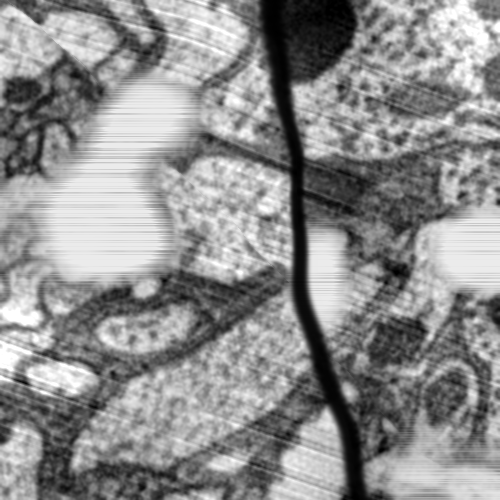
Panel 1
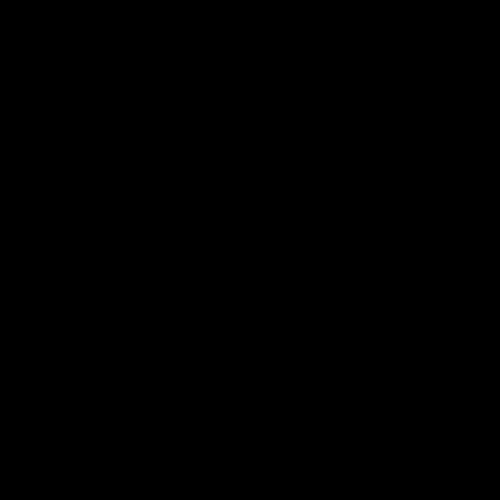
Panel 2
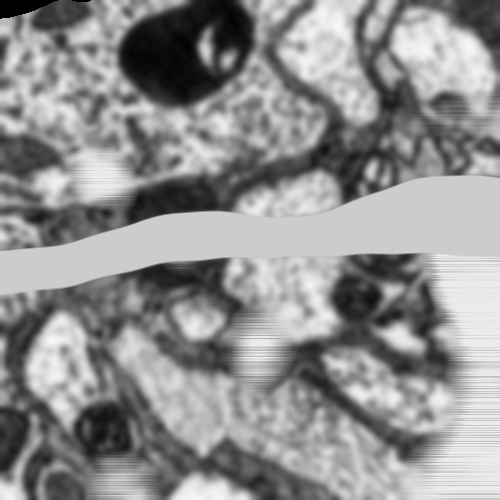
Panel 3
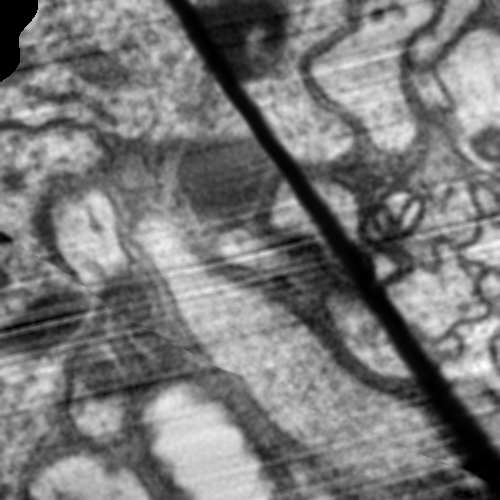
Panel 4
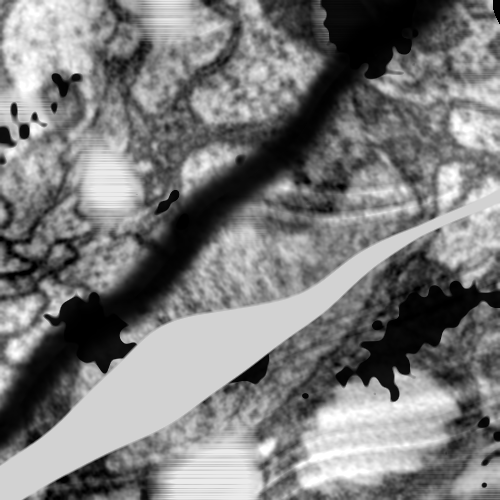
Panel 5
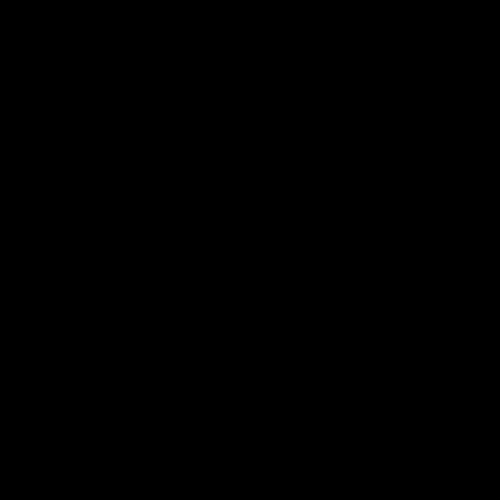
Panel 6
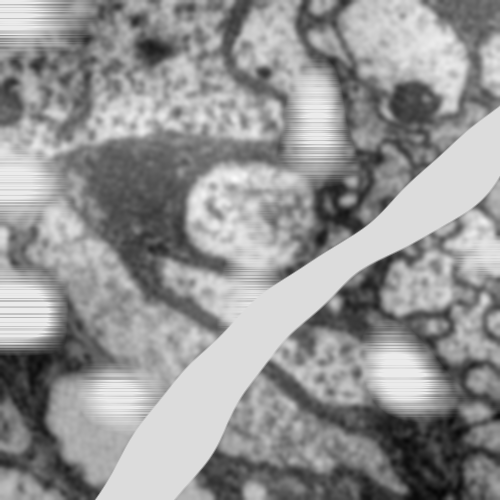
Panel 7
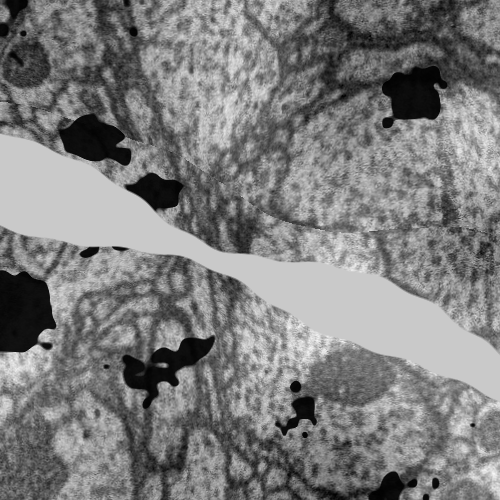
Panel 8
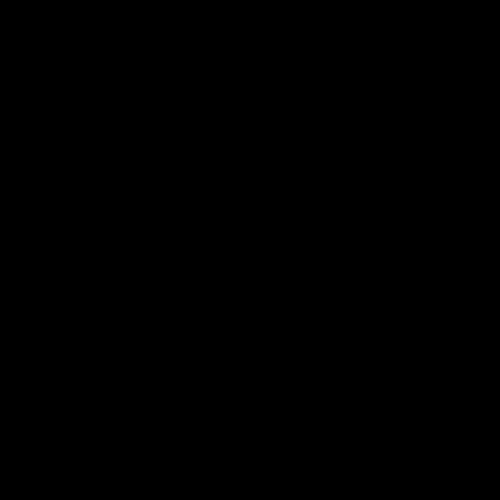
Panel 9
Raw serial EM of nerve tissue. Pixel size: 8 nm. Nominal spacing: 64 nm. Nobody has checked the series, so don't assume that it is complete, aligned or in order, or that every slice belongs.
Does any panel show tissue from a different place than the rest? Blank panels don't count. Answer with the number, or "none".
8

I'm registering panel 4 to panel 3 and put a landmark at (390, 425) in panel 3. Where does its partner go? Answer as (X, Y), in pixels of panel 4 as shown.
(396, 378)

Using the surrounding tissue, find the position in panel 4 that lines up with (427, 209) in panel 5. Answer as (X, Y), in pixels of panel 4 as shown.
(121, 228)

